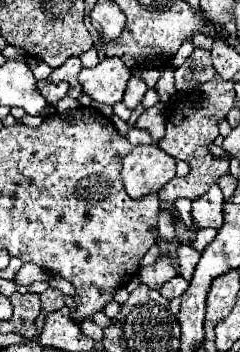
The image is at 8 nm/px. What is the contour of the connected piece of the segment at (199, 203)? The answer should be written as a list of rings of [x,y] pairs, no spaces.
[[[212,184],[212,188],[196,198],[192,202],[192,220],[196,224],[198,230],[202,228],[220,228],[222,226],[222,204],[224,204],[224,196],[218,184]]]

